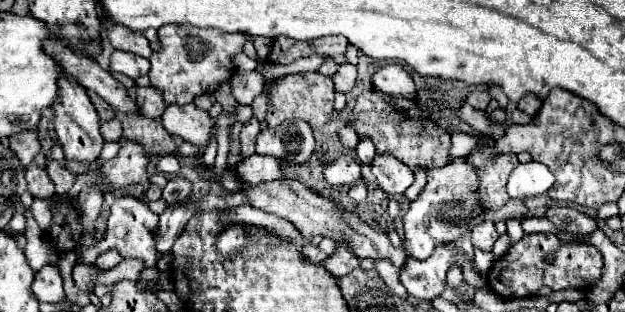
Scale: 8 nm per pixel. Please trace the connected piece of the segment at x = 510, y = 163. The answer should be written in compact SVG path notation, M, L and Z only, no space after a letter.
M480 136L480 140L486 144L484 148L472 152L468 156L468 162L476 166L478 176L480 176L480 202L488 210L498 210L502 208L510 196L506 192L506 182L510 172L518 166L516 154L494 154L494 140L488 136Z

